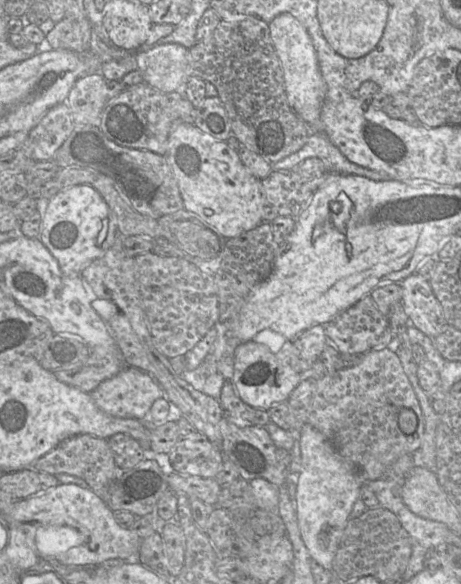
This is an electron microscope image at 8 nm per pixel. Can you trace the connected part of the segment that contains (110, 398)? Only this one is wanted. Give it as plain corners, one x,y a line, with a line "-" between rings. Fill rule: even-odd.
126,366
89,394
105,413
143,422
153,402
164,397
165,391
148,373

